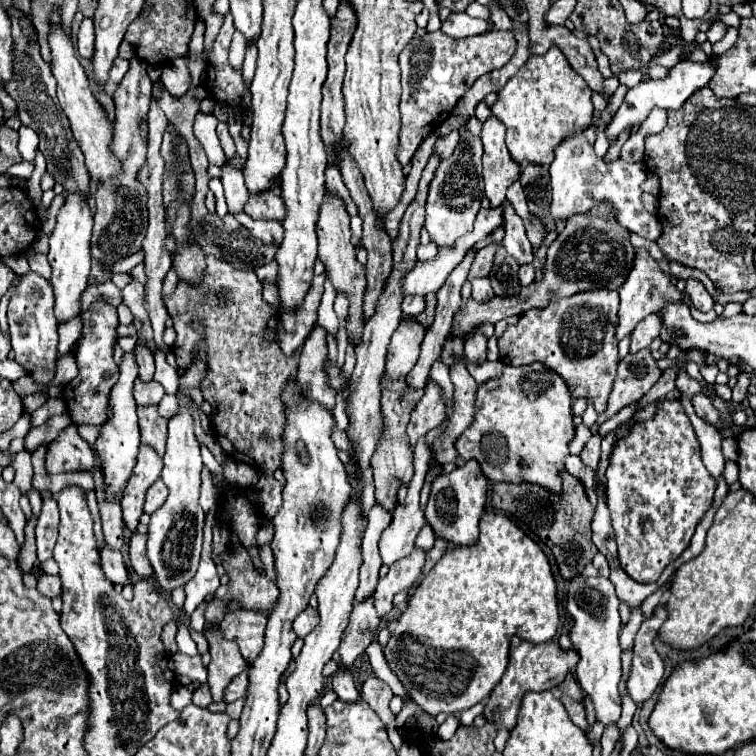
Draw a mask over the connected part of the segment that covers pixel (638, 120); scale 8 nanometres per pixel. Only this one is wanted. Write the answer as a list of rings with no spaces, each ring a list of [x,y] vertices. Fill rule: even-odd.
[[[729,27],[727,33],[725,33],[725,37],[713,45],[713,57],[711,57],[709,61],[705,61],[705,63],[679,61],[679,63],[671,69],[671,73],[669,73],[665,79],[645,79],[645,81],[641,81],[639,85],[635,85],[633,89],[629,89],[627,95],[625,95],[623,105],[621,105],[619,111],[613,115],[611,123],[605,127],[605,137],[607,137],[607,141],[613,143],[613,141],[617,141],[617,137],[619,137],[625,129],[633,129],[635,125],[641,125],[641,123],[647,119],[647,115],[651,113],[653,107],[659,107],[659,109],[665,109],[665,111],[681,109],[683,103],[685,103],[697,89],[705,87],[705,85],[709,83],[709,79],[713,77],[711,65],[715,63],[715,57],[721,55],[721,53],[725,53],[729,47],[733,47],[735,41],[737,41],[737,29],[735,29],[735,27]]]

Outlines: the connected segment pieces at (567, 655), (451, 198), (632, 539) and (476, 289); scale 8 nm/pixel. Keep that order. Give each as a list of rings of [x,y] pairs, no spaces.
[[[513,637],[511,649],[509,649],[509,665],[501,681],[495,685],[495,689],[489,695],[489,701],[485,705],[485,717],[489,723],[493,723],[497,729],[507,727],[513,729],[517,723],[517,713],[521,709],[523,695],[529,691],[547,691],[567,677],[567,673],[577,665],[577,651],[575,649],[561,649],[557,641],[547,641],[541,645],[529,643],[525,639]]]
[[[465,131],[461,135],[461,143],[457,145],[455,153],[441,161],[439,169],[435,171],[433,183],[429,185],[429,199],[427,199],[427,219],[425,229],[431,235],[431,241],[441,247],[453,247],[455,241],[473,231],[475,215],[481,209],[483,199],[483,167],[481,167],[483,145],[479,137],[473,137]]]
[[[663,401],[653,419],[629,427],[627,435],[615,443],[609,459],[607,505],[619,547],[619,563],[631,579],[639,583],[655,583],[663,569],[689,547],[697,523],[713,501],[715,489],[717,481],[701,461],[699,441],[679,401]]]
[[[473,277],[471,285],[473,285],[473,297],[475,299],[491,299],[495,295],[491,289],[489,277]]]

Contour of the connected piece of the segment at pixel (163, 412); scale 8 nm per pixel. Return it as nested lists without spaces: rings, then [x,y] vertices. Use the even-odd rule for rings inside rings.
[[[176,395],[169,397],[169,401],[160,401],[157,407],[159,415],[165,417],[165,419],[169,419],[169,417],[173,417],[175,413],[179,412],[179,404]]]

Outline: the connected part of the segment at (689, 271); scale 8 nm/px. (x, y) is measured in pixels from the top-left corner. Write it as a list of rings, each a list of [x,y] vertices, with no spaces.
[[[668,261],[670,272],[678,279],[687,280],[688,278],[695,278],[700,280],[707,289],[709,289],[709,293],[711,293],[711,297],[715,297],[715,293],[717,293],[717,287],[711,283],[711,279],[709,279],[702,271],[684,266],[677,262]]]

